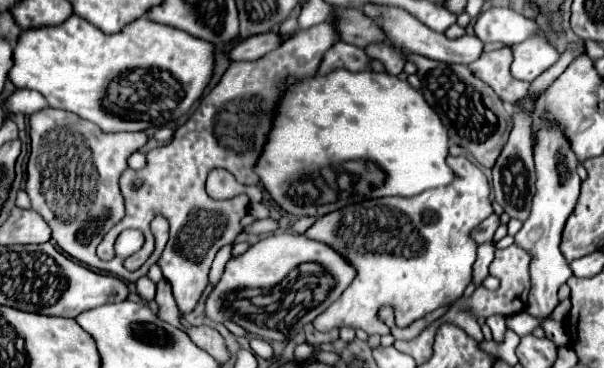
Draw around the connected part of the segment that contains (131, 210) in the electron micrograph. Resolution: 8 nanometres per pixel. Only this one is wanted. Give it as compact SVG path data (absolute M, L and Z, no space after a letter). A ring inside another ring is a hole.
M320 23L316 27L310 27L306 31L298 31L294 33L288 41L284 41L278 49L266 53L262 59L252 61L252 63L230 63L230 67L226 69L226 73L222 75L222 79L218 81L218 85L210 91L210 95L206 95L200 103L200 107L194 111L194 115L180 127L176 129L172 141L166 147L156 147L150 149L146 153L146 167L140 171L134 169L126 169L120 177L120 191L122 197L126 201L126 215L122 217L122 221L112 227L102 243L98 245L98 257L100 259L112 259L114 257L114 241L116 237L124 231L124 229L140 229L146 233L148 239L148 227L150 227L150 219L156 215L162 215L168 219L170 223L170 239L168 245L158 261L164 279L170 283L174 299L178 303L178 309L182 315L190 313L196 309L200 295L204 293L206 285L208 285L208 269L218 253L218 249L222 249L224 245L232 243L240 231L240 219L248 213L248 197L246 195L238 195L232 199L224 199L224 201L214 201L208 197L204 183L208 173L214 167L222 167L226 171L230 171L236 181L244 183L244 185L258 185L258 177L254 175L254 163L258 161L258 155L264 147L266 135L272 127L272 117L276 111L276 103L280 99L280 87L284 83L284 77L294 75L294 77L310 77L316 75L318 71L318 63L322 61L322 55L326 53L326 47L330 47L330 43L334 43L338 37L334 35L334 31L330 31L330 23ZM134 179L142 179L144 185L138 191L132 191L132 183Z

